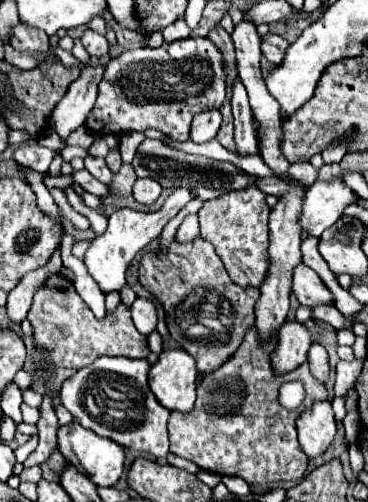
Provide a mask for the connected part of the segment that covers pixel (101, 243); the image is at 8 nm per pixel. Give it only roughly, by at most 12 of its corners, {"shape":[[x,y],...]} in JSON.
{"shape":[[175,188],[161,210],[117,208],[85,264],[107,294],[131,260],[193,198]]}

